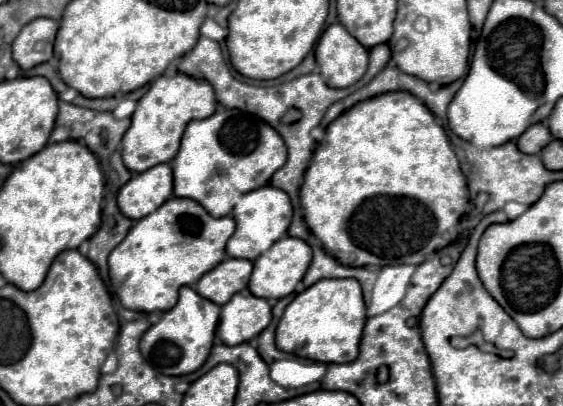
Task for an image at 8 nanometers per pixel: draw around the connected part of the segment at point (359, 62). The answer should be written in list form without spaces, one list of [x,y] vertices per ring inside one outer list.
[[[340,22],[326,28],[314,54],[320,76],[330,88],[356,84],[368,68],[368,50]]]

